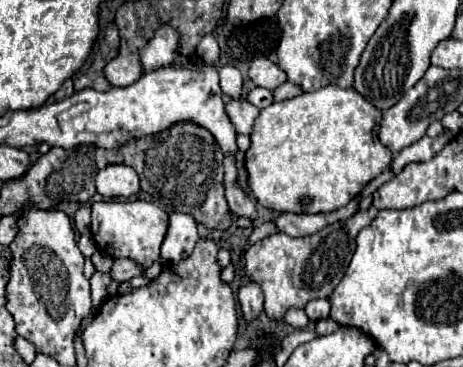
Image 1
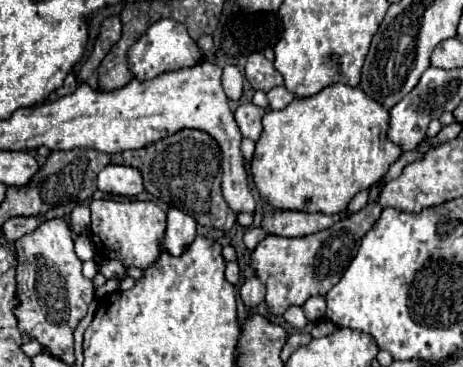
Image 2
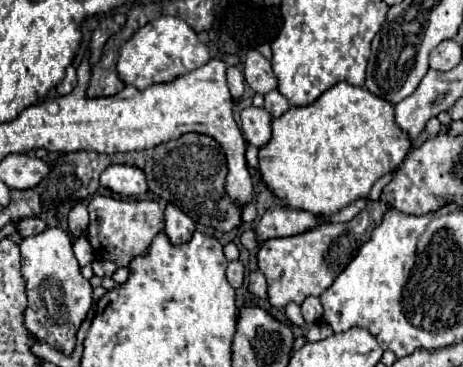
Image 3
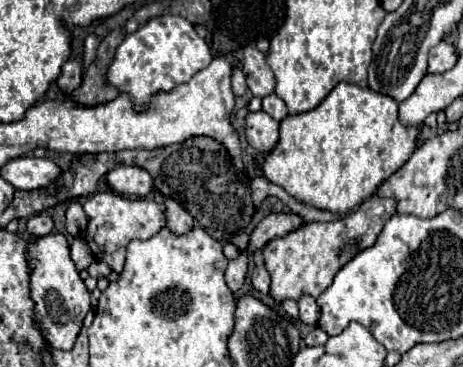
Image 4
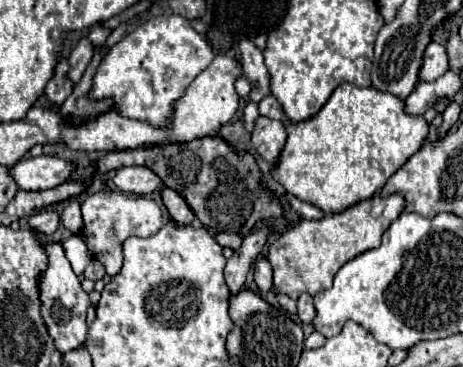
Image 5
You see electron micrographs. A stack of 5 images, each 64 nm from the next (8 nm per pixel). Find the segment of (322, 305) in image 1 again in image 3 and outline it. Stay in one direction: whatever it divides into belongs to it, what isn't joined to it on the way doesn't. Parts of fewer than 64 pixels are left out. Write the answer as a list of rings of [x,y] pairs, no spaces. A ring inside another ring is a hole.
[[[308,296],[304,302],[302,302],[302,316],[308,324],[316,324],[320,318],[322,318],[322,304],[320,304],[320,298],[316,296]]]

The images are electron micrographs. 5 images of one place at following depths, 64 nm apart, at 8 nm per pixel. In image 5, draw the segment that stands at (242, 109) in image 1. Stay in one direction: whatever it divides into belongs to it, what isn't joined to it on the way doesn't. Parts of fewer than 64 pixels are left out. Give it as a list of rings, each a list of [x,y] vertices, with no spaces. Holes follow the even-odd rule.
[[[258,116],[254,122],[254,130],[252,130],[252,146],[258,150],[258,154],[268,160],[270,164],[274,164],[278,160],[280,150],[284,148],[286,142],[286,130],[284,130],[284,122],[280,120],[270,120],[266,116]]]

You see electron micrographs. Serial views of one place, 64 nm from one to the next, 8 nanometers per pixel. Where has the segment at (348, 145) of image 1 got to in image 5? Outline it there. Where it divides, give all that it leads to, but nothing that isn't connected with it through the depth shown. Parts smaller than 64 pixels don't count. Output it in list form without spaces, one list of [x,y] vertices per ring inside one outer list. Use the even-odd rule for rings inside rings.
[[[344,82],[332,92],[316,116],[296,124],[288,122],[286,134],[286,144],[278,156],[278,162],[272,166],[272,178],[296,198],[318,206],[326,214],[336,214],[380,192],[386,180],[422,148],[428,136],[428,122],[422,116],[408,116],[404,112],[404,100],[398,96]]]

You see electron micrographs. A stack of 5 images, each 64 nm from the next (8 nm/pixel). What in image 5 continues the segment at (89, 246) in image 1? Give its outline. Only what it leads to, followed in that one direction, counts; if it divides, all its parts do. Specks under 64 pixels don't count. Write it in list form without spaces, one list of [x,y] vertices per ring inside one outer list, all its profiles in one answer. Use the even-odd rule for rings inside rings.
[[[70,236],[66,242],[62,242],[62,246],[64,246],[64,250],[66,250],[66,258],[70,260],[74,272],[76,272],[78,276],[82,276],[84,268],[86,268],[88,262],[92,260],[92,256],[90,256],[84,240],[82,240],[80,236]]]

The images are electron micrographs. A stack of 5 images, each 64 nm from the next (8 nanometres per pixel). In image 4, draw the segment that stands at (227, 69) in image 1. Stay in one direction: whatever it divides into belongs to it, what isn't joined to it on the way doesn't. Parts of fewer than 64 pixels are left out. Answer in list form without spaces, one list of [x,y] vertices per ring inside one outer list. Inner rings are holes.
[[[234,67],[231,79],[231,86],[235,96],[242,96],[246,93],[248,87],[246,78],[241,68]]]

